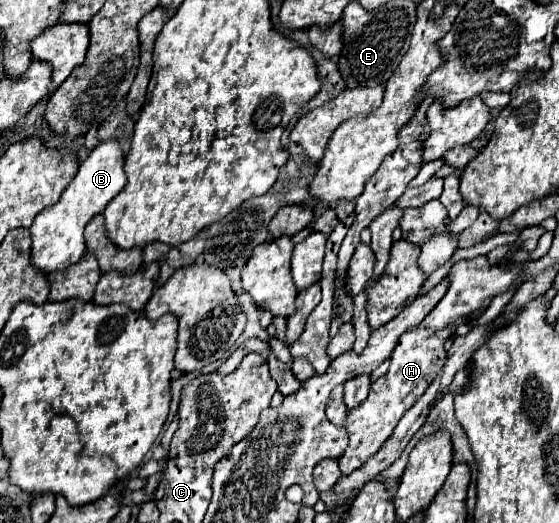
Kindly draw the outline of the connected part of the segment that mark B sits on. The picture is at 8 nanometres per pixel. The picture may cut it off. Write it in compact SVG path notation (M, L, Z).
M107 140L101 142L85 162L81 162L75 178L69 182L65 192L61 194L59 202L51 208L45 208L39 212L29 228L31 232L31 264L49 274L49 272L59 272L75 264L83 252L85 252L85 240L83 240L83 230L87 222L105 210L105 206L123 190L127 182L125 170L123 170L123 152L117 142Z

